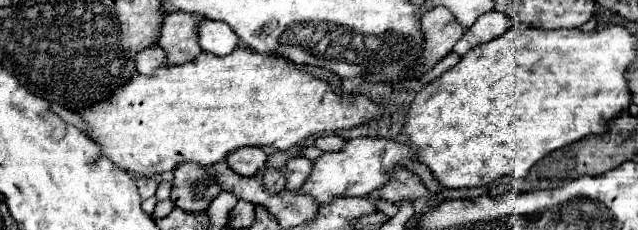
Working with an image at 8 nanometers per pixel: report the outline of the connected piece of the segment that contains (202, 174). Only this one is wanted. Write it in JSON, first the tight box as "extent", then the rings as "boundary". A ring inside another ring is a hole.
{"extent":[170,162,221,214],"boundary":[[[194,162],[175,168],[172,184],[170,199],[174,206],[191,214],[205,212],[213,198],[217,198],[221,192],[217,181],[205,167]]]}

